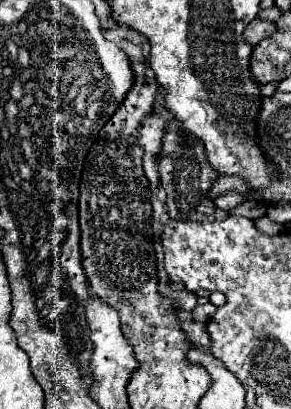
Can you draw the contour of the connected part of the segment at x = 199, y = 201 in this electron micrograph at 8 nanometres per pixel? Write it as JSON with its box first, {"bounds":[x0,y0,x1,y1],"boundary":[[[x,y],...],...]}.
{"bounds":[159,119,229,221],"boundary":[[[177,119],[165,123],[165,135],[159,155],[159,175],[161,187],[167,193],[167,213],[171,219],[193,219],[193,221],[223,221],[229,213],[215,207],[215,203],[207,197],[211,183],[219,177],[219,173],[209,165],[203,143],[189,133],[183,131],[183,125]]]}

